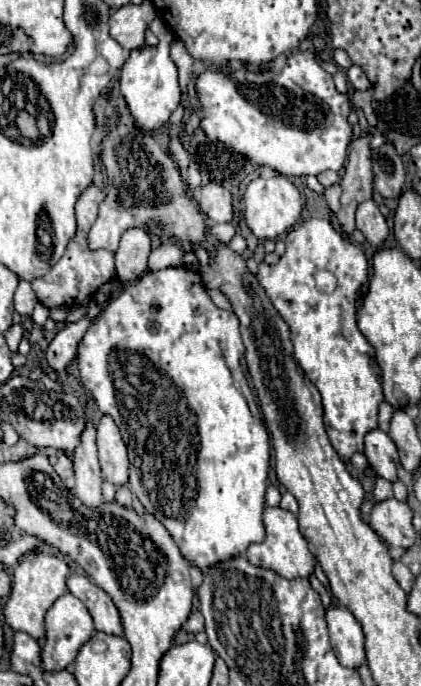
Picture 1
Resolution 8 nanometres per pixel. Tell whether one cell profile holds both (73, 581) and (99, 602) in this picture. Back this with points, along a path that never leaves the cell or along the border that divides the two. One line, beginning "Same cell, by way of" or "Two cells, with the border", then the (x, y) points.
Same cell, by way of (100, 595)

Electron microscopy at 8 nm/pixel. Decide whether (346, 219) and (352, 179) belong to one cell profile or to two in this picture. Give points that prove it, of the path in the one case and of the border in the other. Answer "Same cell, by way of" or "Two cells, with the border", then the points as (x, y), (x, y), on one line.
Same cell, by way of (352, 199)

